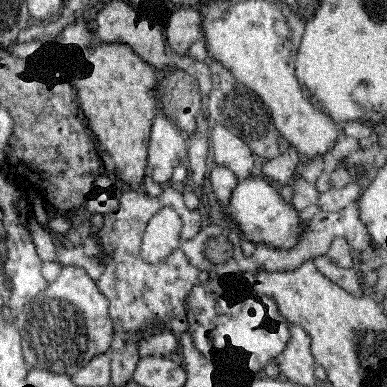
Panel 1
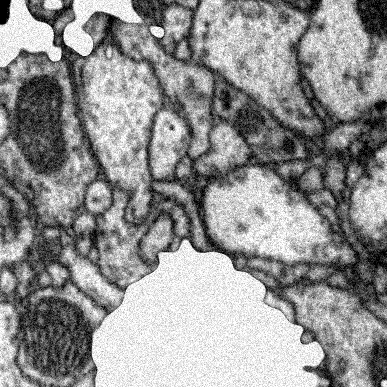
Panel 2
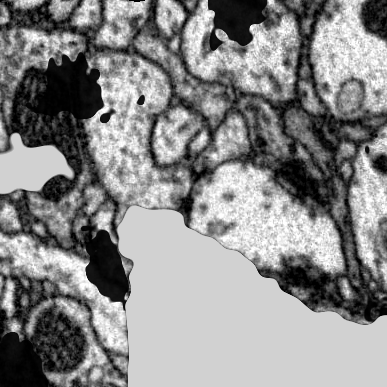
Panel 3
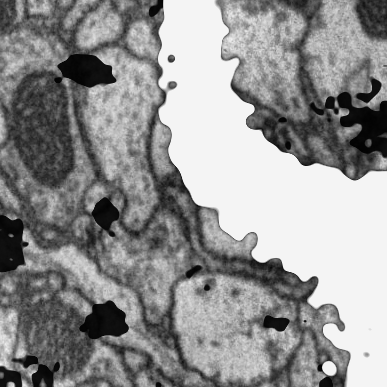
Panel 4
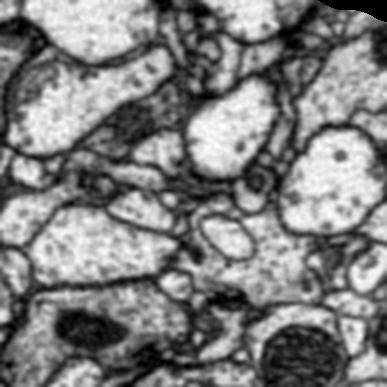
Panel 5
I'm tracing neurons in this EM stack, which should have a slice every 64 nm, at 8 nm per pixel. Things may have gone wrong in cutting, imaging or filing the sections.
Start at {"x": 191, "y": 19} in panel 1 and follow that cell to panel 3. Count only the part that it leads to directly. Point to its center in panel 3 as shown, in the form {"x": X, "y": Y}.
{"x": 171, "y": 17}

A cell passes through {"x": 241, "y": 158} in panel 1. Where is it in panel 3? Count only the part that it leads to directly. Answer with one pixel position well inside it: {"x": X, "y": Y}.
{"x": 230, "y": 141}

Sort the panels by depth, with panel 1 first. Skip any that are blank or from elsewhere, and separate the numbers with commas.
1, 5, 2, 4, 3

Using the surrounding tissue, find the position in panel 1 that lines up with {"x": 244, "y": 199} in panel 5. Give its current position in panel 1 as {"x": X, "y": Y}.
{"x": 200, "y": 244}

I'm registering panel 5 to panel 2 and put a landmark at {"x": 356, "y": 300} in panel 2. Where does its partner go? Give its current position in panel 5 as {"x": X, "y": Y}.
{"x": 334, "y": 59}

